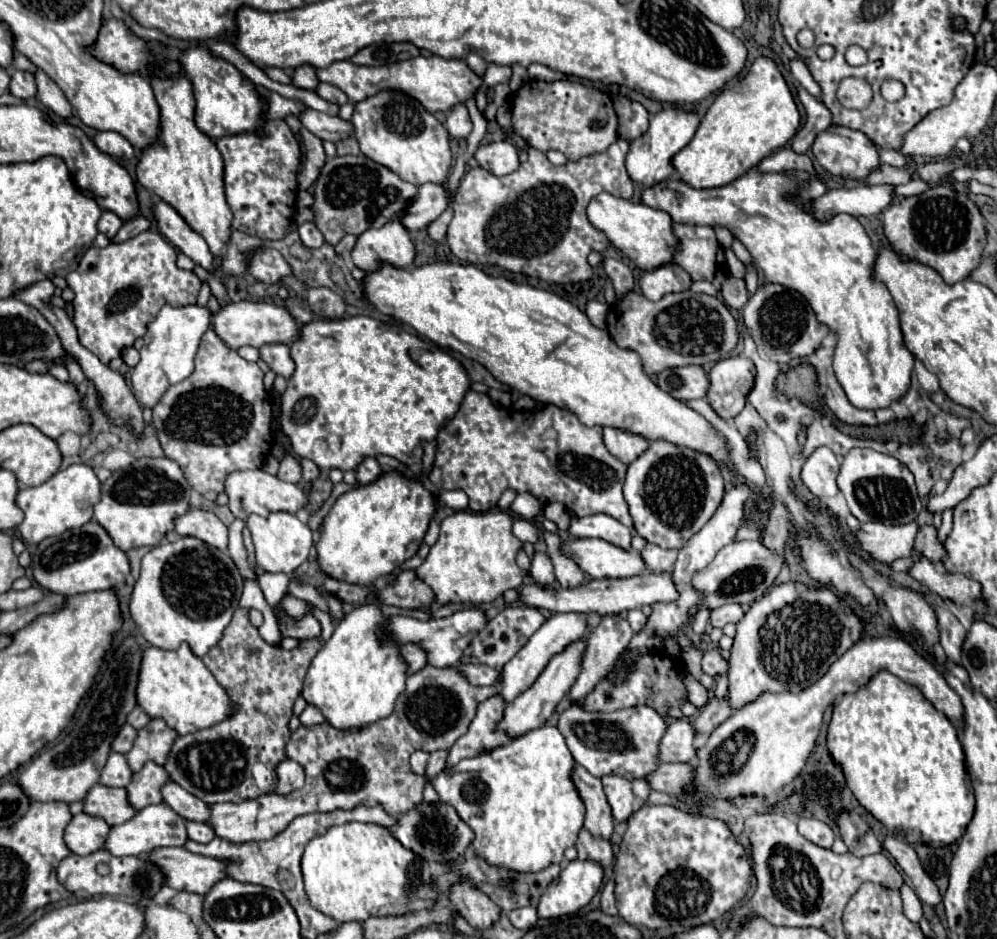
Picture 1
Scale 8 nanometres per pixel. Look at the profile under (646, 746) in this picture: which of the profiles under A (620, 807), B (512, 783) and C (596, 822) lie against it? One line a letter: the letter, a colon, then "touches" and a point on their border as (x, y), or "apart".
A: touches (618, 776)
B: touches (566, 744)
C: touches (588, 770)

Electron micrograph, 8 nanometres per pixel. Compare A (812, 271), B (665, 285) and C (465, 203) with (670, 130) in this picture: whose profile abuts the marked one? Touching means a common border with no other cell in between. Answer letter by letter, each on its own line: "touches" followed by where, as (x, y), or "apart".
A: touches (658, 182)
B: apart
C: touches (626, 167)

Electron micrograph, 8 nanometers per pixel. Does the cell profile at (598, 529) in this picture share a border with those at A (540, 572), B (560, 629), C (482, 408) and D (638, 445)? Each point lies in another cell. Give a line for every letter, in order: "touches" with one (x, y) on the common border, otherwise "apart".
A: apart
B: apart
C: touches (606, 514)
D: apart

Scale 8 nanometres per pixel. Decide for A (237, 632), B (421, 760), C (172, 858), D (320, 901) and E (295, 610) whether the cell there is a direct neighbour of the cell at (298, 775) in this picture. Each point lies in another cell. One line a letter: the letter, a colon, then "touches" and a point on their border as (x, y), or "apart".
A: touches (280, 762)
B: apart
C: apart
D: apart
E: apart

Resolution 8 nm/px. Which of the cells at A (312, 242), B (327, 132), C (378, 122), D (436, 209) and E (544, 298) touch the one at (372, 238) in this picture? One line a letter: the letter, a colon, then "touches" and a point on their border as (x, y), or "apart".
A: apart
B: apart
C: apart
D: touches (404, 225)
E: touches (390, 264)

